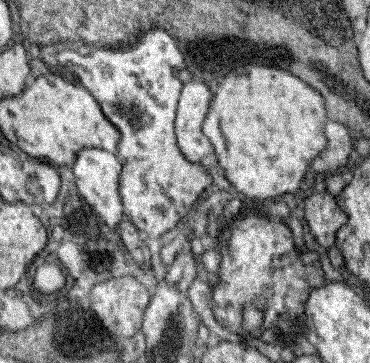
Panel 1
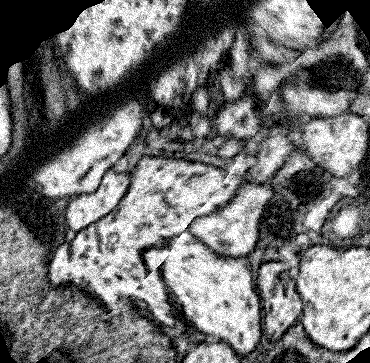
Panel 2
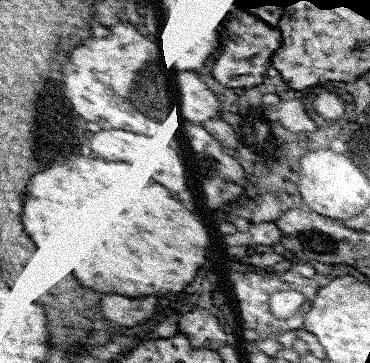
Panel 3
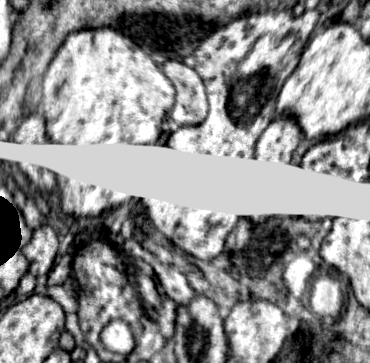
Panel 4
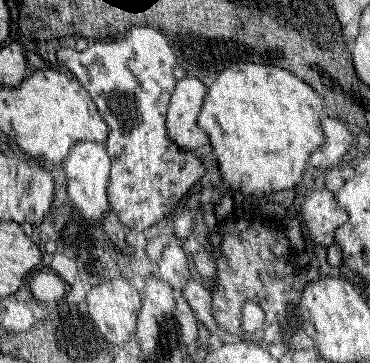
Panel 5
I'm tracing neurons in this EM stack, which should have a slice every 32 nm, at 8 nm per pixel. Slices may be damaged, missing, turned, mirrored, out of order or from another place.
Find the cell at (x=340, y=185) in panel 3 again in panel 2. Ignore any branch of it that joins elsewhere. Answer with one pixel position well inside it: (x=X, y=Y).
(x=339, y=144)

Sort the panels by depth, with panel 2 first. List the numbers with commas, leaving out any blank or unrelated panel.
2, 1, 5, 4, 3

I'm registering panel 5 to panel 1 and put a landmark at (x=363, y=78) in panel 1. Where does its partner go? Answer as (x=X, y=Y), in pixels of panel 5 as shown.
(x=359, y=79)

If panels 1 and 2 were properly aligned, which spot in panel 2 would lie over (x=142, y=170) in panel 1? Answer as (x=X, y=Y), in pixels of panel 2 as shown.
(x=157, y=218)

